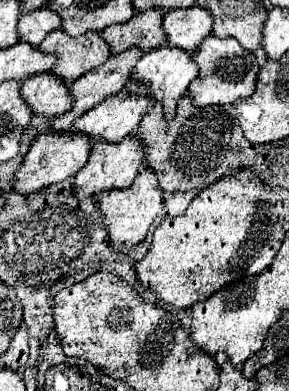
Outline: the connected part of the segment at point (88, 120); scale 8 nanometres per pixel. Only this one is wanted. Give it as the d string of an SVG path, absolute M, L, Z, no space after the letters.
M127 92L109 96L97 108L91 108L91 112L79 116L71 130L83 132L91 138L101 136L109 142L119 142L137 130L151 102L151 96L137 96Z

